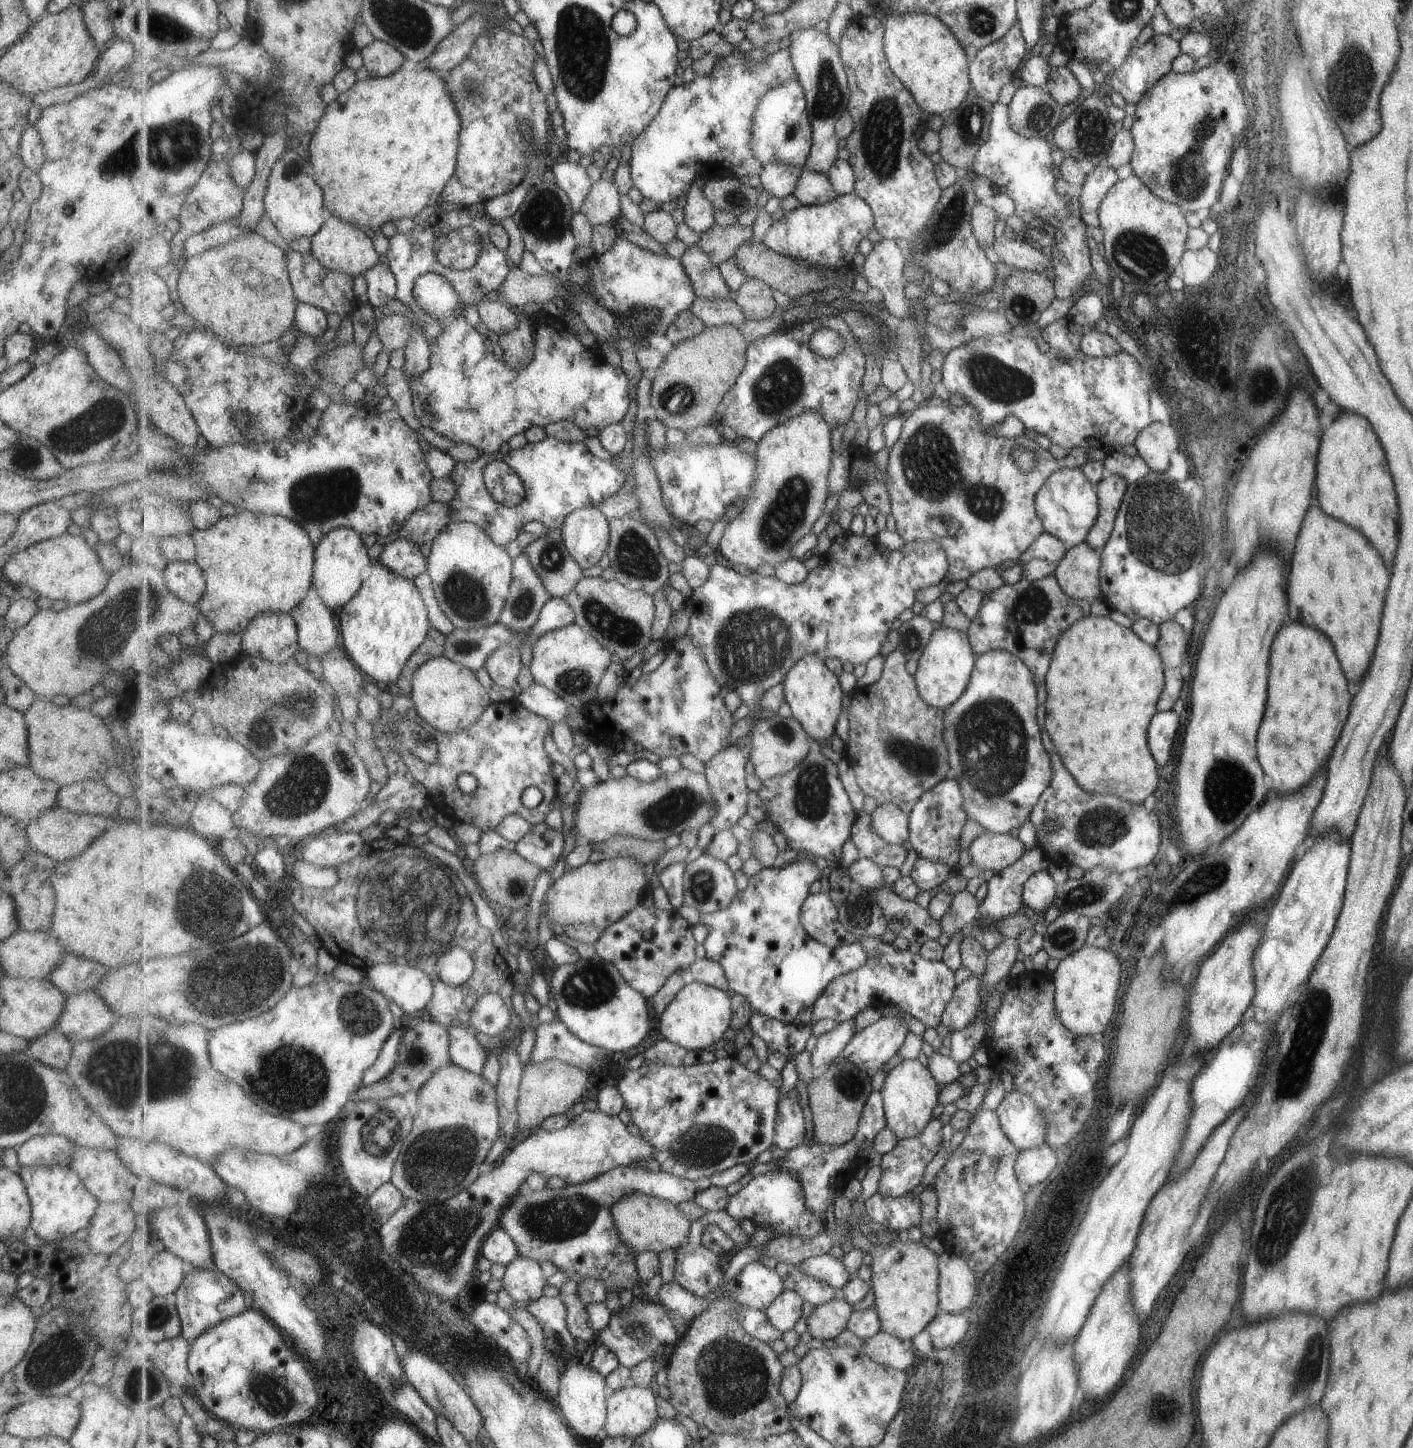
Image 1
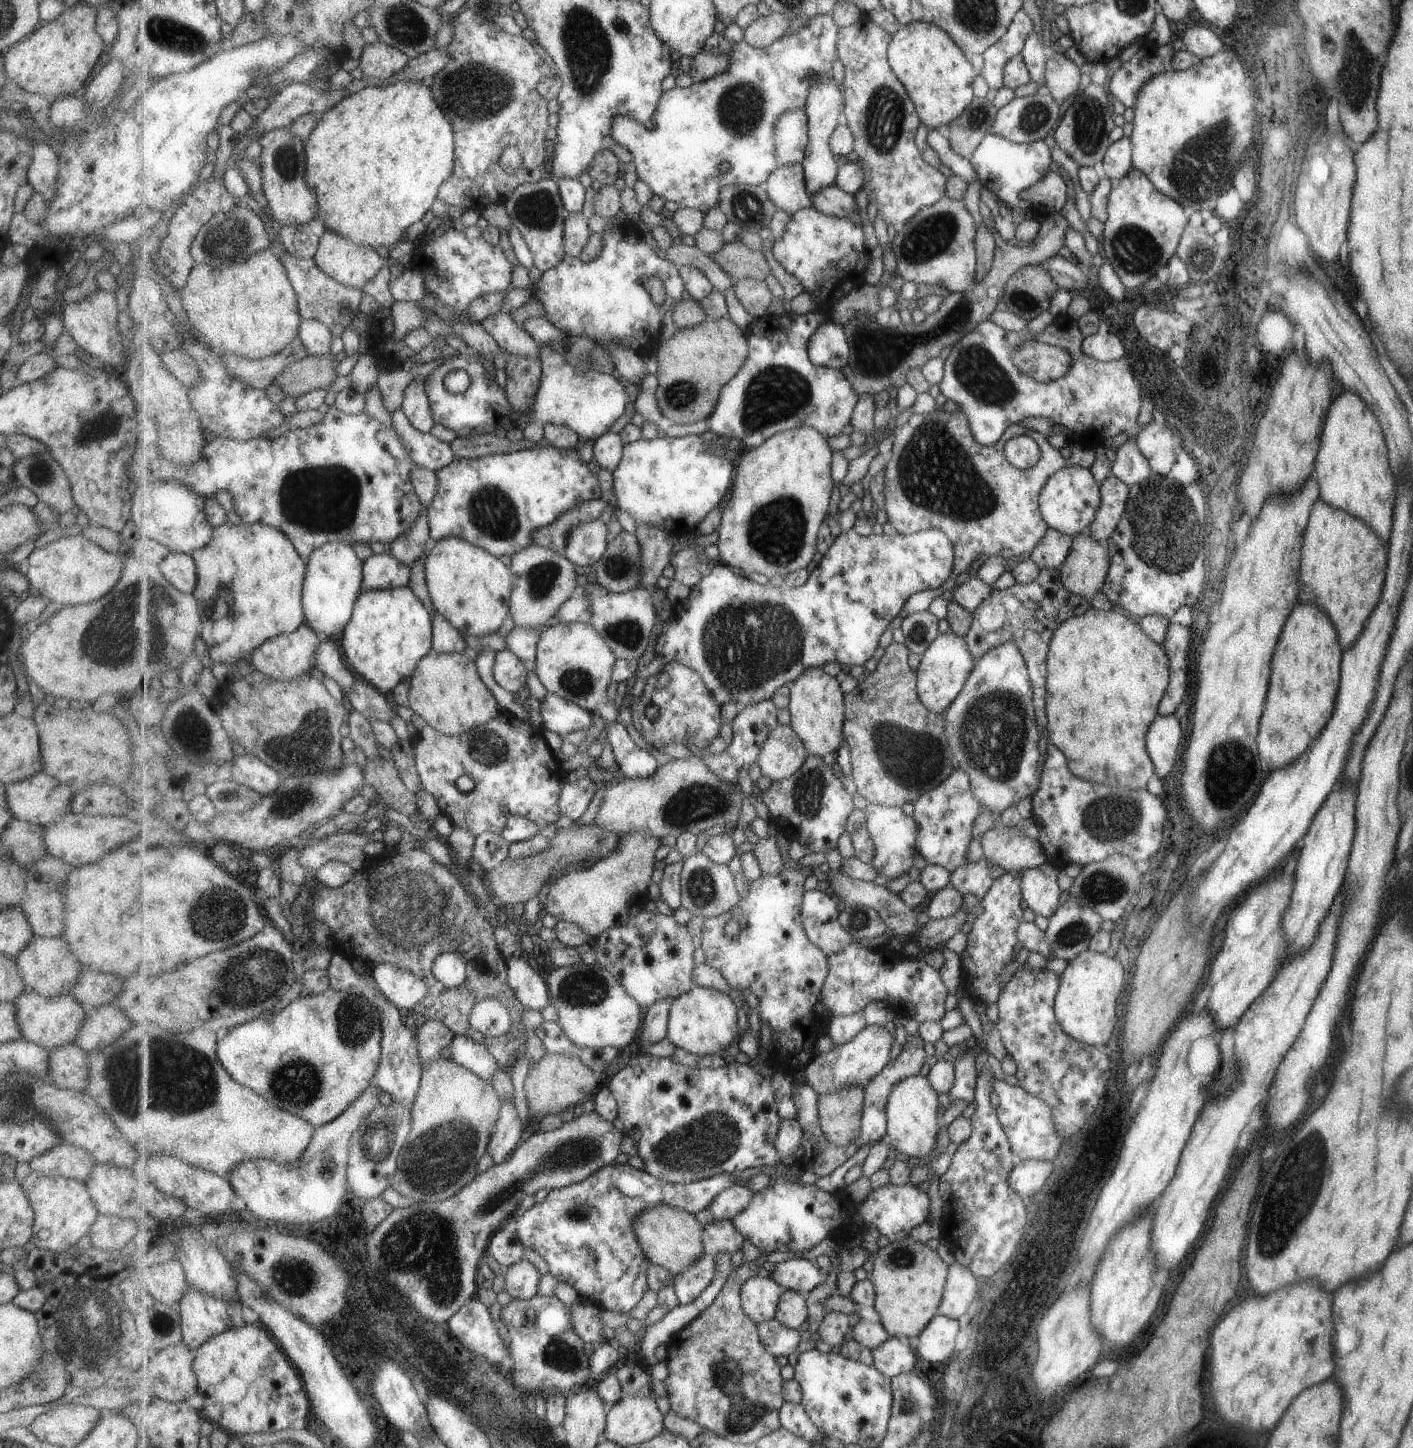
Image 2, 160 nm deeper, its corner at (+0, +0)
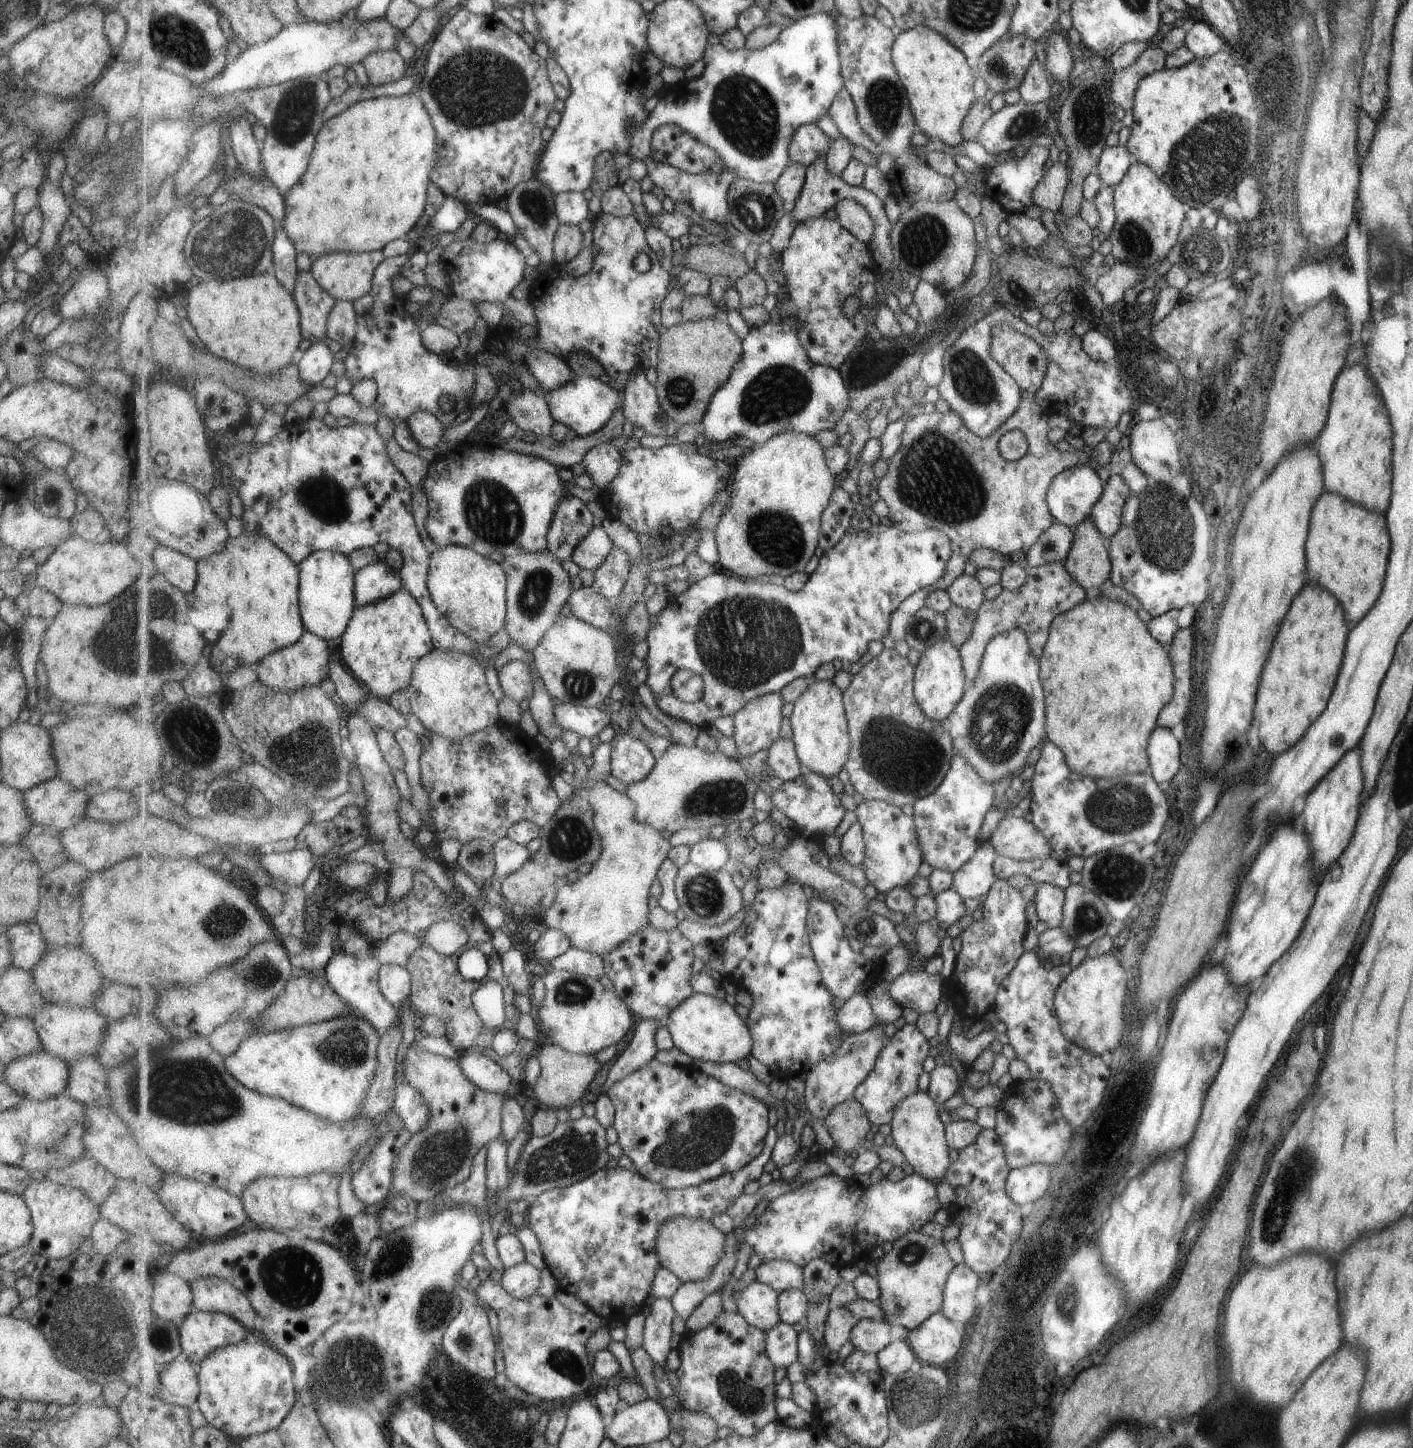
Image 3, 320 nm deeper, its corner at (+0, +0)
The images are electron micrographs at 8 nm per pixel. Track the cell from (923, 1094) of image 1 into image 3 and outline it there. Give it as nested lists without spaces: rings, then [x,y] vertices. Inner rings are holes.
[[[917,1091],[899,1102],[892,1123],[892,1137],[906,1161],[914,1168],[916,1174],[925,1176],[935,1185],[943,1182],[945,1168],[950,1167],[939,1109],[938,1102],[928,1091]]]

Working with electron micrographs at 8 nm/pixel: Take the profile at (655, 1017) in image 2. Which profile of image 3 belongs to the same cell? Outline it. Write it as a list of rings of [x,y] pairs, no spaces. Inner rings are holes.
[[[641,1019],[629,1046],[618,1056],[609,1070],[602,1086],[601,1094],[607,1094],[609,1089],[627,1076],[643,1068],[645,1064],[655,1059],[660,1048],[656,1043],[656,1034],[663,1022],[657,1019]]]

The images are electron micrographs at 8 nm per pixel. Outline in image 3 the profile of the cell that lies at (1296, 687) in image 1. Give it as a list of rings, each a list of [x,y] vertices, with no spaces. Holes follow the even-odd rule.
[[[1307,584],[1307,588],[1295,596],[1295,604],[1291,604],[1291,612],[1287,612],[1279,636],[1275,636],[1271,660],[1267,660],[1267,668],[1263,668],[1259,700],[1255,700],[1259,742],[1269,754],[1278,755],[1289,748],[1305,730],[1309,730],[1313,718],[1317,718],[1325,708],[1343,658],[1345,634],[1347,624],[1339,602],[1325,588]]]

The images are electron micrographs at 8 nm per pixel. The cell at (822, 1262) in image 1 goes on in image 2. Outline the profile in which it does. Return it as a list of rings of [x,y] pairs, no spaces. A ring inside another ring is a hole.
[[[802,1257],[787,1259],[782,1263],[776,1264],[776,1269],[771,1276],[788,1290],[794,1290],[807,1296],[815,1286],[825,1282],[827,1272],[820,1267],[816,1260],[806,1260]]]

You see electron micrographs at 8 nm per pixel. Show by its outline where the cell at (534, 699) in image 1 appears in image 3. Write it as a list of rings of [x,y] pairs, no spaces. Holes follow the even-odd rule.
[[[563,702],[555,707],[555,714],[564,730],[576,732],[580,738],[597,736],[613,719],[612,707],[588,707]]]

